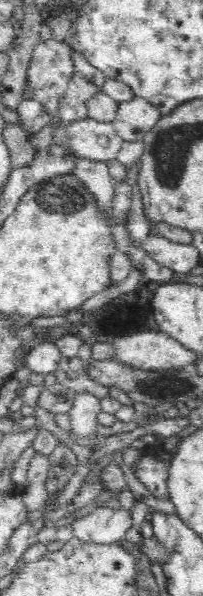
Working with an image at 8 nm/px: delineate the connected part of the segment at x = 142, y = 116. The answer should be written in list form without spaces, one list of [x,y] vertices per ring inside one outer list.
[[[135,96],[127,102],[119,103],[117,116],[112,123],[123,139],[139,142],[162,116],[161,111],[149,101]]]

